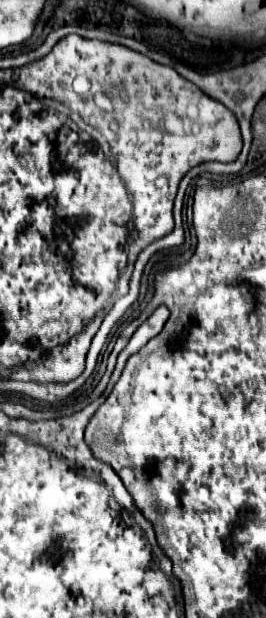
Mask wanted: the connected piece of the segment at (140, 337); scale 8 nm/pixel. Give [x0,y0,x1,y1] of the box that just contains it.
[112,306,170,378]

